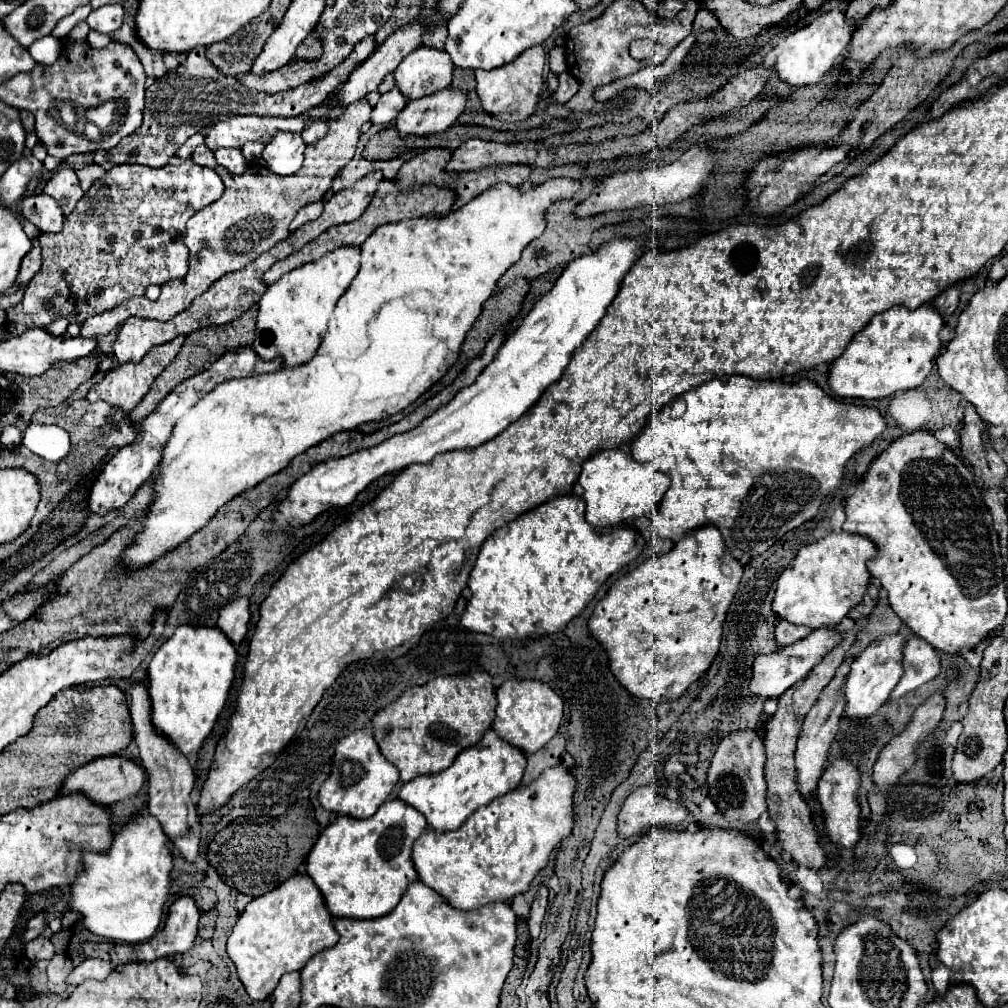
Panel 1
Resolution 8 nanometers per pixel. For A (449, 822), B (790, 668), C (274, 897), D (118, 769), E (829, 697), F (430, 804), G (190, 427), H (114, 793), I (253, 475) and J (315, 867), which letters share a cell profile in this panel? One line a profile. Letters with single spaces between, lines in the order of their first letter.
A F
B
C
D H
E
G I
J

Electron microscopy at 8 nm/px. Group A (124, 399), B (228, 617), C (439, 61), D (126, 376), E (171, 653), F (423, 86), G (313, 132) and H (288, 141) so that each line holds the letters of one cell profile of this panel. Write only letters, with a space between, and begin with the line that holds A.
A D
B
C F
E
G
H

